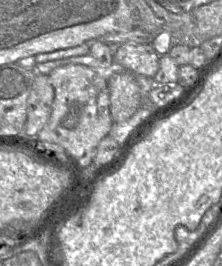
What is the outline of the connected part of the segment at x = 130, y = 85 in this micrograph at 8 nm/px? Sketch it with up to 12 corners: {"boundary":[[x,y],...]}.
{"boundary":[[129,71],[107,81],[113,123],[141,106],[141,91]]}

